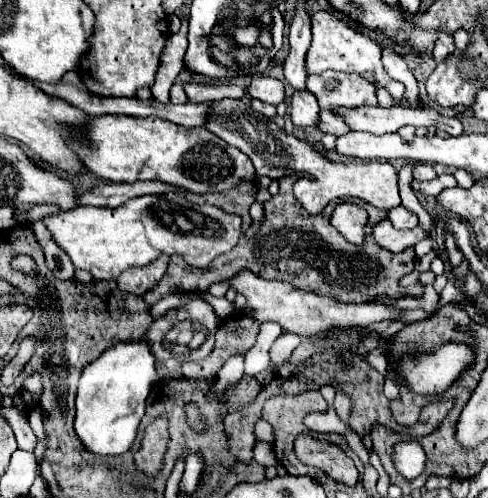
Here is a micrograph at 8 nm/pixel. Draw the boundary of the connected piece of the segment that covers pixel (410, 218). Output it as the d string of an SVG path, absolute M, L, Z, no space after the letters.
M396 206L388 212L388 220L392 222L394 228L398 230L412 230L418 226L418 216L410 210L406 210L404 206Z

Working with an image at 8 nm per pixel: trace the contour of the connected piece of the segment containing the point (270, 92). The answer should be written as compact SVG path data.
M254 76L250 86L248 86L248 92L250 92L252 98L264 100L264 102L274 104L274 106L278 106L284 100L284 84L276 78Z

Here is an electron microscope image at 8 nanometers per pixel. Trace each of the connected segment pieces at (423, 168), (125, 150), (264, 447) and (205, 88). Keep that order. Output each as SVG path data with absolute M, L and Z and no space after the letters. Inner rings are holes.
M430 164L414 166L414 180L432 180L432 178L436 178L436 170Z
M108 114L92 118L88 122L86 136L90 136L90 148L82 148L78 142L72 142L70 146L92 174L108 182L158 180L186 192L206 194L226 192L256 178L250 158L206 128L184 128L162 118Z
M256 442L256 448L254 448L254 460L256 460L258 464L262 464L264 468L276 466L276 464L278 464L276 454L274 454L274 448L272 448L268 442Z
M188 82L184 84L190 102L210 102L222 98L241 99L245 91L236 84L202 84L202 82Z

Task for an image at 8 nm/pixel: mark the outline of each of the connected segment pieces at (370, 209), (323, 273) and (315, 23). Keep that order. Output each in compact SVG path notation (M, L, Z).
M358 202L358 204L368 212L368 224L370 224L370 226L378 224L378 222L386 216L386 212L382 212L382 210L378 210L378 208L374 208L374 206L370 206L370 204L366 204L366 202Z
M296 176L280 178L280 192L266 202L266 220L254 240L240 238L232 252L218 256L206 270L188 266L180 256L170 258L170 268L166 276L152 288L144 298L148 304L158 302L172 292L206 292L214 282L228 282L238 272L250 270L260 278L286 280L294 288L330 296L342 302L364 304L372 302L378 296L404 298L406 288L400 286L400 278L414 270L414 248L404 252L390 252L376 244L372 234L364 236L364 244L350 244L332 224L330 216L336 204L330 204L322 214L310 216L294 198L292 186Z
M316 12L310 16L310 22L312 22L312 46L306 56L306 72L308 74L322 74L324 70L356 72L356 74L372 72L378 80L378 86L384 86L394 96L394 100L404 96L404 84L392 80L384 72L384 66L380 60L380 52L382 52L380 46L370 36L352 28L350 20L336 18L336 14L328 14L328 12Z

